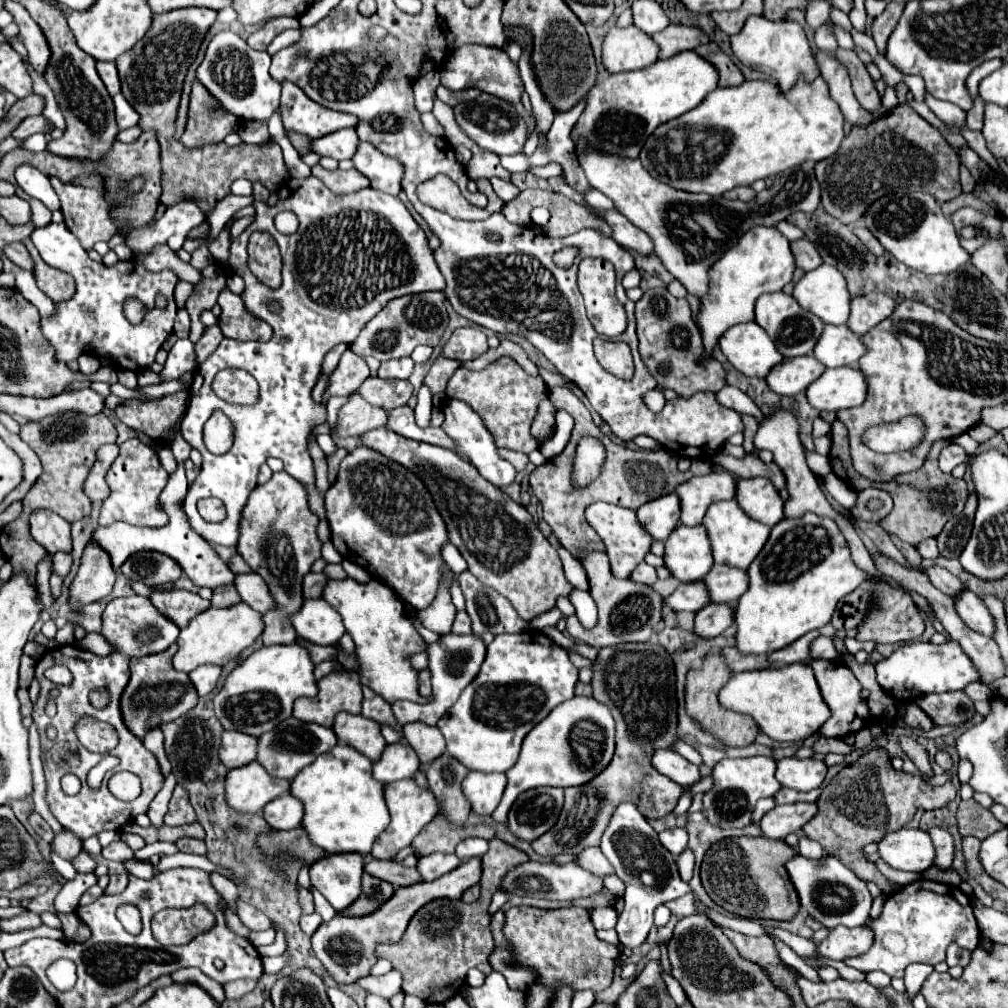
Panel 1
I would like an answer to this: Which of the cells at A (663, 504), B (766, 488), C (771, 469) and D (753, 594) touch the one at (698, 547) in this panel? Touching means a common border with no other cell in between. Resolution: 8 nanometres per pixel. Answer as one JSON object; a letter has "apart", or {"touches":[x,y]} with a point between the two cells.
{"A":{"touches":[670,533]},"B":"apart","C":"apart","D":"apart"}

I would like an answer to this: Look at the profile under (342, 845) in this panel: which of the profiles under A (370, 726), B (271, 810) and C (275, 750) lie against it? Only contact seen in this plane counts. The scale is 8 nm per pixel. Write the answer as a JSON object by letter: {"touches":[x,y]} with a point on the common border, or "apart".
{"A":{"touches":[356,749]},"B":{"touches":[301,803]},"C":{"touches":[314,759]}}

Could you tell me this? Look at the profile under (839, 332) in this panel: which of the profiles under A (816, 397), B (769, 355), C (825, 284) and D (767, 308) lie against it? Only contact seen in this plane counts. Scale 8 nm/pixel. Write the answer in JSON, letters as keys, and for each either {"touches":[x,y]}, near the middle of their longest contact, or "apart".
{"A":{"touches":[841,366]},"B":"apart","C":{"touches":[835,324]},"D":{"touches":[818,339]}}

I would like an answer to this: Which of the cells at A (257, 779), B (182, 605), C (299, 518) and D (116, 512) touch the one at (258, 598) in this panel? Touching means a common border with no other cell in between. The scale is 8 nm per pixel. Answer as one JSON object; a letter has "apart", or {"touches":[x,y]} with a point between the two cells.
{"A":"apart","B":"apart","C":{"touches":[268,590]},"D":"apart"}

